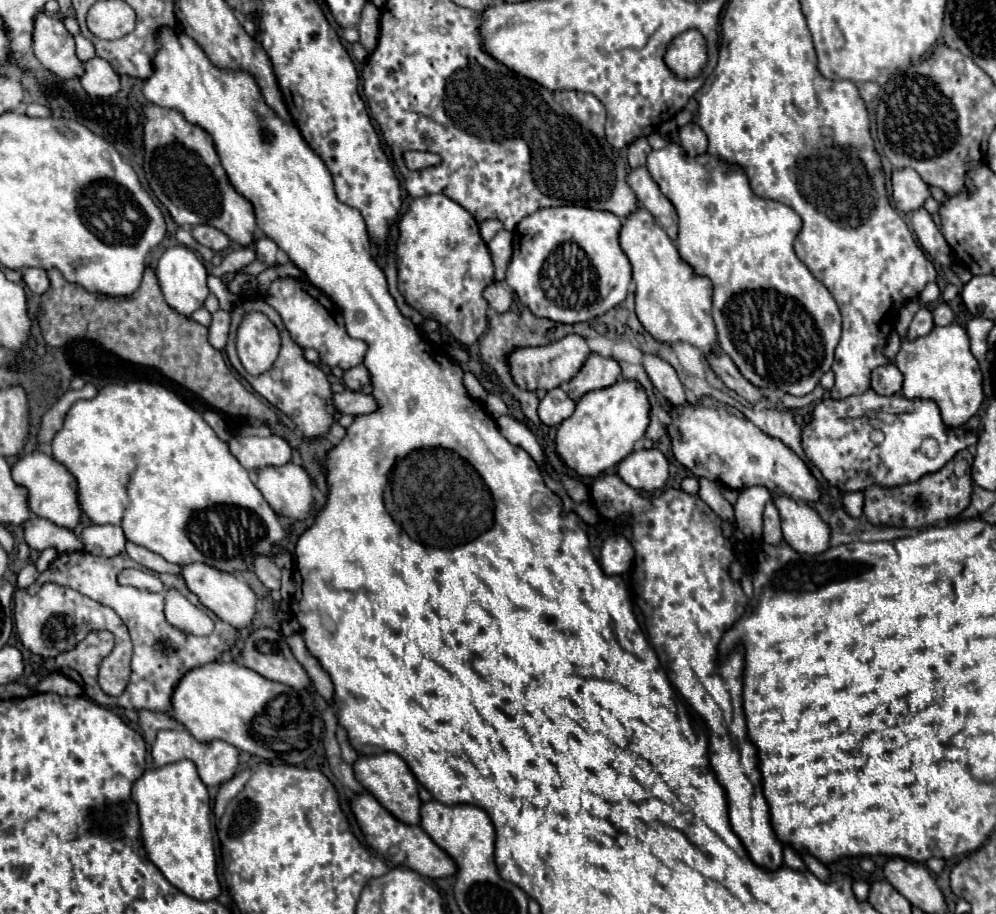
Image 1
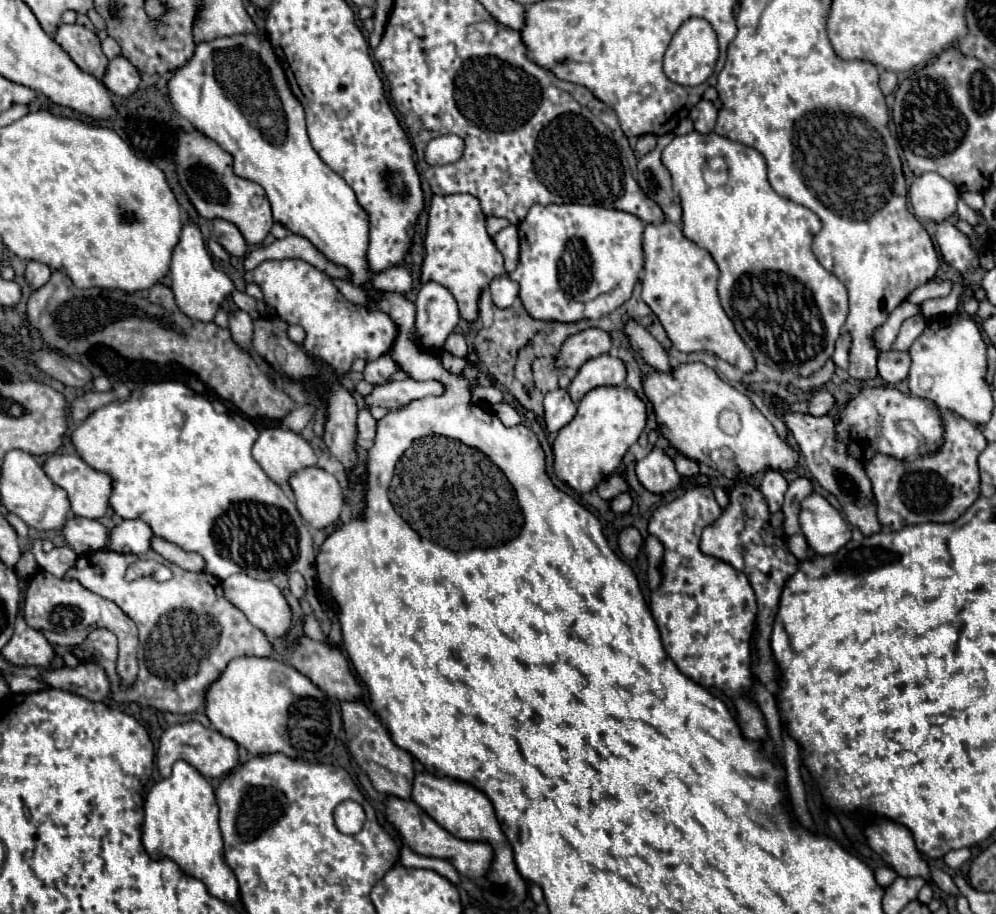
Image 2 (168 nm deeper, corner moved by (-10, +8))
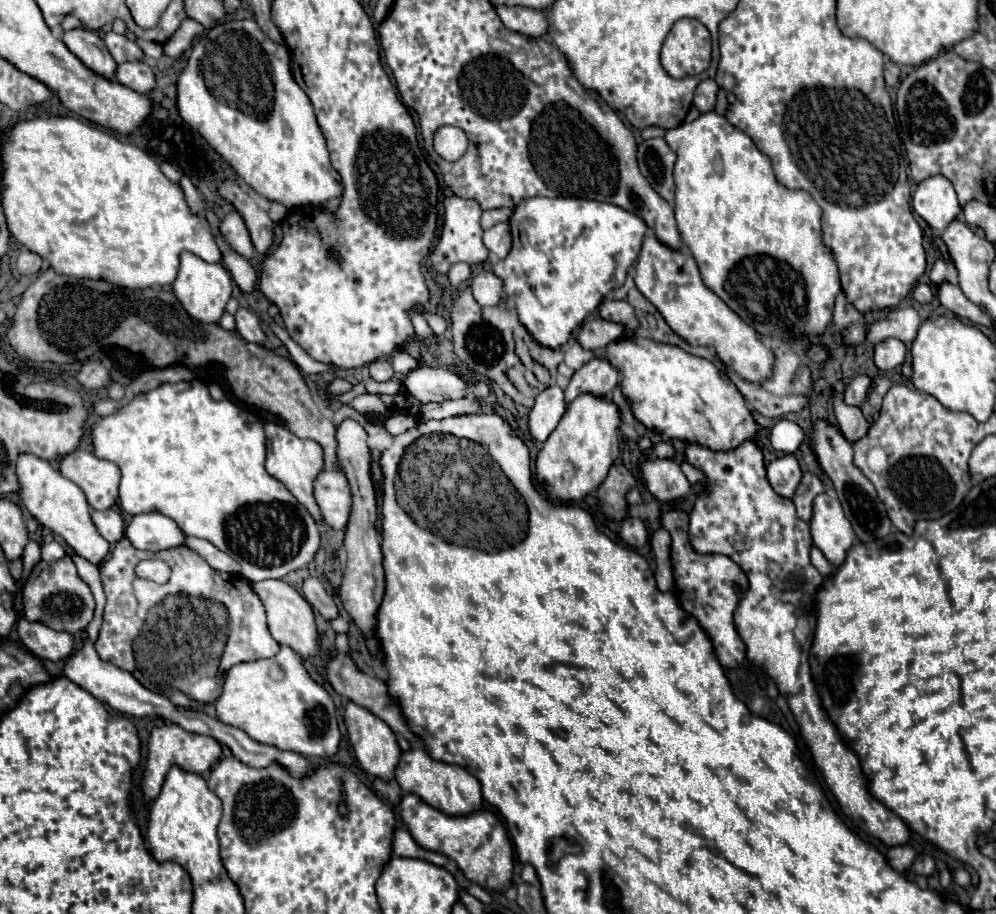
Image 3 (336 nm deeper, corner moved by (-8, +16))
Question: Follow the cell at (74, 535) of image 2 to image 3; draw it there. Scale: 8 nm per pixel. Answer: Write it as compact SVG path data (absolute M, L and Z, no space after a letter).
M102 510L102 512L92 512L92 520L98 526L98 532L110 542L116 544L124 538L124 520L118 510Z

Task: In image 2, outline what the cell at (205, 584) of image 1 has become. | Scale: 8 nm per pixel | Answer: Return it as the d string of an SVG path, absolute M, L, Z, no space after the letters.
M240 572L240 574L228 576L226 580L222 580L222 588L224 588L226 600L230 600L230 604L242 610L244 616L262 632L278 638L278 636L286 636L286 632L292 628L290 606L286 598L282 596L282 592L270 580L254 580L252 576L246 576L244 572Z

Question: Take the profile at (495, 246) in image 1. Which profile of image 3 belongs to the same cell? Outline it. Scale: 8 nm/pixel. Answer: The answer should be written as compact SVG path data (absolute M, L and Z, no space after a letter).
M508 222L496 224L494 228L484 232L484 244L490 252L494 252L498 258L506 258L506 254L510 252L512 246L512 238L510 238L510 230L508 230Z

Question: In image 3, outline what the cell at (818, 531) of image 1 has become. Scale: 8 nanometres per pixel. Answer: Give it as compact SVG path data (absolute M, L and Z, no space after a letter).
M820 494L814 500L814 516L810 520L810 532L814 544L822 550L822 554L836 568L840 568L848 548L854 542L854 530L852 524L842 514L838 498Z

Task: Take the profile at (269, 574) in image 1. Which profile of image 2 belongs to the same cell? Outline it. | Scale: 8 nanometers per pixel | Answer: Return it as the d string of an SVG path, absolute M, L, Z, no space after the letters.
M298 572L290 574L290 576L288 576L288 588L290 588L290 592L292 592L296 598L304 596L304 588L306 588L306 582L304 582L302 574L298 574Z

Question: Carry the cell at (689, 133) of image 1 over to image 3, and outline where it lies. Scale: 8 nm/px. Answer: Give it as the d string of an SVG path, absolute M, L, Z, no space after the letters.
M708 78L708 80L702 80L696 88L696 96L694 96L694 106L700 110L700 112L710 112L716 104L716 92L718 92L718 84Z

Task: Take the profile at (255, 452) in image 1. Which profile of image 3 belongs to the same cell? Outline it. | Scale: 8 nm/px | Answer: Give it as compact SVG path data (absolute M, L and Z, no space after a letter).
M268 422L268 424L264 424L264 430L266 430L266 438L268 438L268 442L266 442L266 448L268 448L266 470L276 480L280 480L292 492L292 496L312 514L312 518L320 524L322 514L320 514L320 508L318 508L318 504L314 500L314 480L324 470L324 452L320 448L320 444L314 442L314 440L298 438L296 434L292 434L282 424Z

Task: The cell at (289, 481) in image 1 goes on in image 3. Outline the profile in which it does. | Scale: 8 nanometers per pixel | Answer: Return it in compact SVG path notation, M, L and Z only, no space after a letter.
M340 470L320 472L316 478L314 496L322 510L324 522L334 530L346 530L352 506L352 492L346 476Z

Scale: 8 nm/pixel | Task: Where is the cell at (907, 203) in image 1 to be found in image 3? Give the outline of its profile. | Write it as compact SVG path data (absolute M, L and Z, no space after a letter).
M932 176L920 182L912 196L912 206L916 214L938 232L948 228L948 224L962 212L954 186L944 176Z

